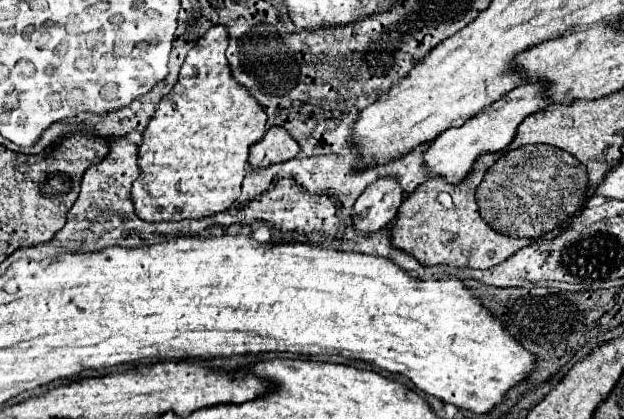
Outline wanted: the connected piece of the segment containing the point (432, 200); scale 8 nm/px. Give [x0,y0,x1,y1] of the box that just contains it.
[391,150,533,268]

